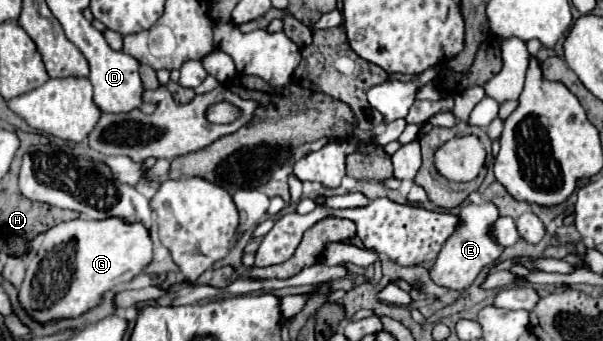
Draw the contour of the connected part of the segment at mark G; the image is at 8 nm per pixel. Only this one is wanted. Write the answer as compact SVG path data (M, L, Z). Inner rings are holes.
M115 217L103 221L75 219L59 223L43 235L41 247L27 265L17 301L39 325L81 317L97 307L103 295L115 285L139 275L149 265L151 255L153 241L141 223L127 225Z

